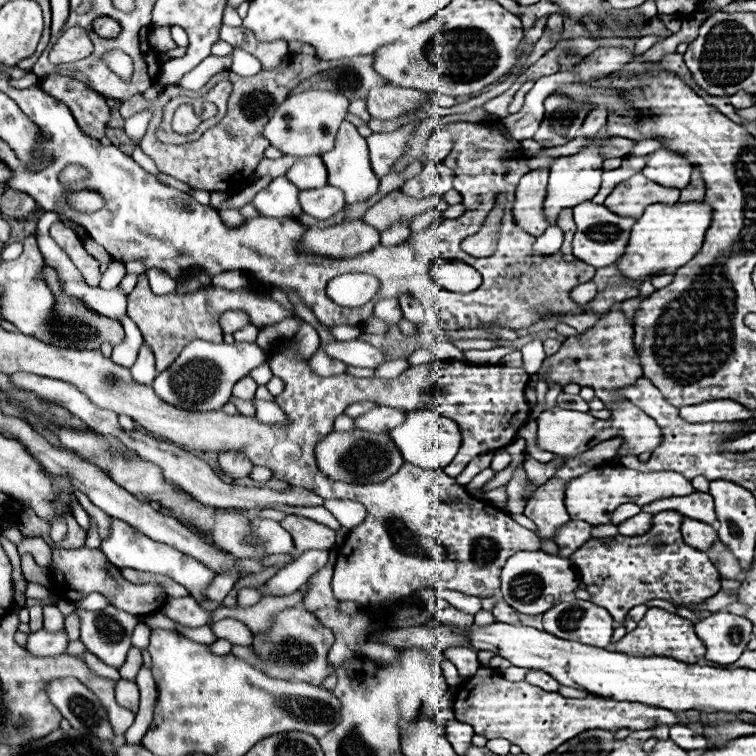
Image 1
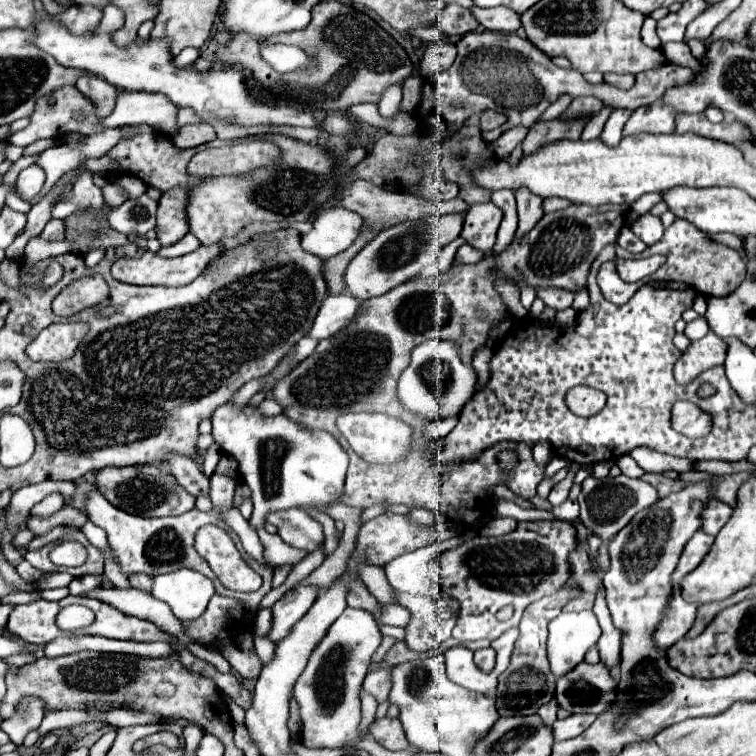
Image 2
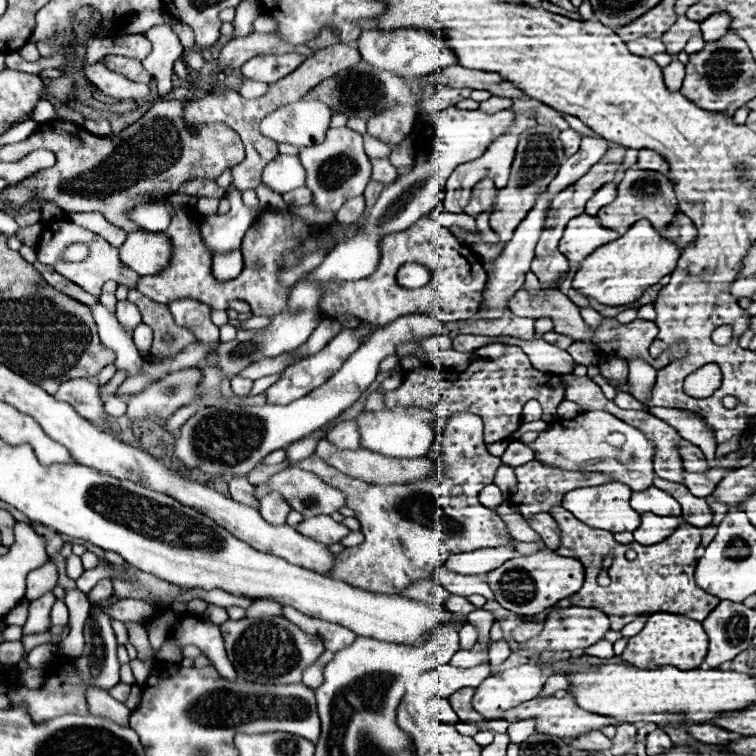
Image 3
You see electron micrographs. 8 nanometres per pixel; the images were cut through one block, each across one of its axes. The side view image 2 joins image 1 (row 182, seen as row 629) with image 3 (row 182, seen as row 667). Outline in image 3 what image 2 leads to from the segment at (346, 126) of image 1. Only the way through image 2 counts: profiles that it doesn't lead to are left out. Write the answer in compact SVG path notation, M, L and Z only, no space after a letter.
M342 126L330 128L326 132L326 140L316 146L308 146L300 152L300 160L306 168L306 186L314 194L314 206L320 210L338 210L352 196L362 196L366 184L372 180L370 160L364 152L362 134Z

